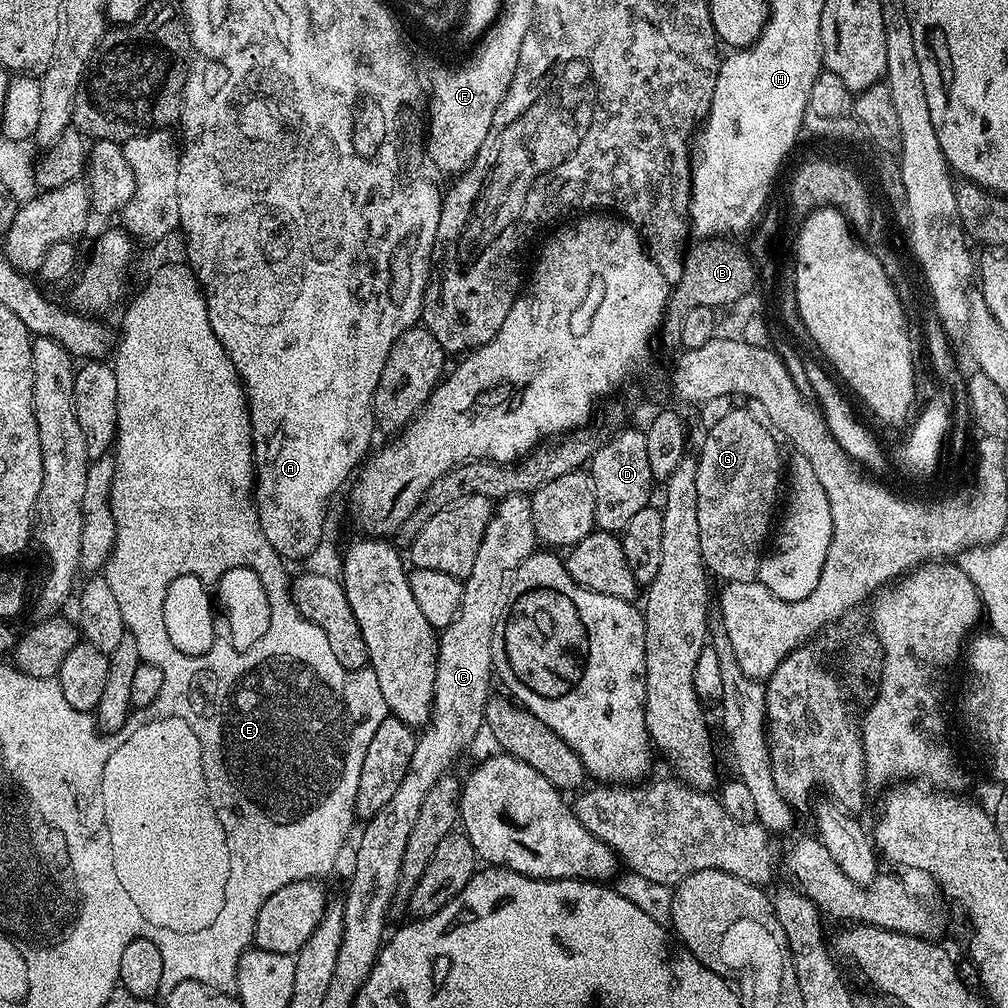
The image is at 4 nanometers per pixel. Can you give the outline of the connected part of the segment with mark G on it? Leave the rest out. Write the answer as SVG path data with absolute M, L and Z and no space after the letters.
M736 408L733 412L718 417L713 422L712 429L704 436L704 445L701 446L700 452L698 451L696 462L698 538L702 546L704 566L715 579L717 576L720 582L730 584L757 579L761 571L762 549L773 527L771 516L776 508L776 491L780 488L780 480L782 484L782 460L780 464L780 448L776 445L777 437L770 431L769 425L755 411L753 412Z

